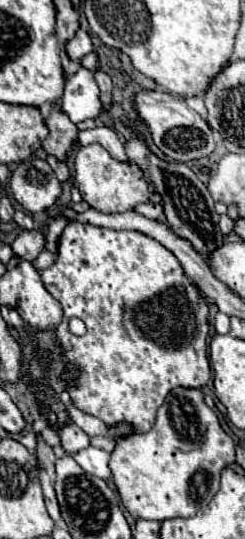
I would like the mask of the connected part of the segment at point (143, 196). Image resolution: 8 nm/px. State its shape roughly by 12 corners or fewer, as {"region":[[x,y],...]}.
{"region":[[99,144],[75,156],[81,198],[99,212],[163,206],[135,162]]}

